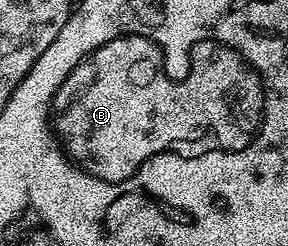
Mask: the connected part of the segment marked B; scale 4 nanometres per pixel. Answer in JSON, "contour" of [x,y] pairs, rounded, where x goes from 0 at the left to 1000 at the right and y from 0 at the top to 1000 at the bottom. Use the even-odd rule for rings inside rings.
{"contour":[[[413,126],[413,142],[385,142],[385,159],[358,159],[358,175],[330,175],[316,207],[288,207],[288,224],[247,256],[247,289],[205,321],[205,354],[191,354],[177,402],[163,402],[149,500],[163,500],[163,549],[177,549],[191,614],[219,630],[219,663],[233,663],[247,695],[274,695],[274,711],[302,711],[302,728],[330,728],[330,744],[372,744],[372,760],[427,760],[427,744],[483,728],[483,695],[497,695],[524,646],[566,646],[566,630],[580,630],[580,646],[635,646],[635,663],[663,663],[663,646],[719,646],[719,630],[844,630],[844,614],[872,614],[872,598],[913,565],[913,516],[927,516],[927,419],[941,419],[941,354],[927,354],[927,305],[899,289],[899,256],[858,240],[816,175],[788,175],[788,159],[760,159],[760,142],[691,142],[691,159],[663,159],[663,175],[649,175],[649,289],[635,289],[635,305],[594,305],[594,289],[580,289],[580,191],[566,191],[552,159],[497,142],[497,126]]]}

